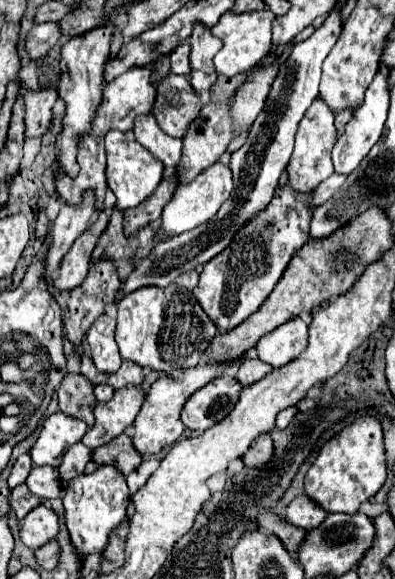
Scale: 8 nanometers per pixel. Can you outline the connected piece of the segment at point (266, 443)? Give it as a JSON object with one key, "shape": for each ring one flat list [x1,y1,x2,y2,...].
{"shape":[[263,433,253,441,249,451,241,459,247,467,261,467,271,459,271,455,273,455,273,441,267,433]]}

